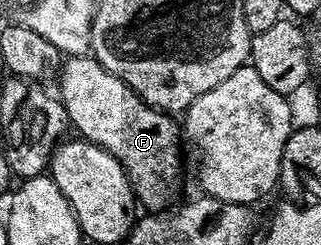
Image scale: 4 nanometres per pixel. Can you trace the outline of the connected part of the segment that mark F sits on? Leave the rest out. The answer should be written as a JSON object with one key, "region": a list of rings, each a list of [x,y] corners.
{"region":[[[91,55],[69,56],[58,72],[58,97],[69,114],[73,129],[83,139],[102,146],[122,166],[139,203],[148,210],[164,210],[168,204],[168,183],[180,172],[182,128],[171,115],[150,108],[122,78],[107,72]]]}

